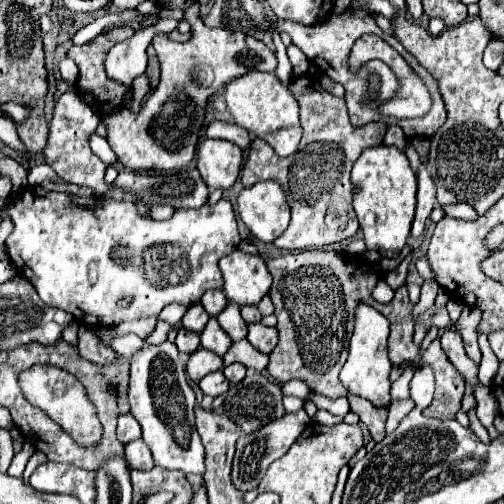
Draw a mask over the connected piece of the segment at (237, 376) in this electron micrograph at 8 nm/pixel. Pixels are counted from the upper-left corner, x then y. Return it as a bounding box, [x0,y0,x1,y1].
[223,362,245,384]

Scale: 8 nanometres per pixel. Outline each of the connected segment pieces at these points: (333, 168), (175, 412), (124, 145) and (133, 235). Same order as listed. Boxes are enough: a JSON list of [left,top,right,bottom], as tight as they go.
[[241,76,387,250],[127,342,203,474],[103,6,277,172],[5,186,239,328]]

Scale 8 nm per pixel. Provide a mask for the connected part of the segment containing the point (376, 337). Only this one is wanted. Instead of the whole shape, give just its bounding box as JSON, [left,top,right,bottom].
[341,302,391,406]

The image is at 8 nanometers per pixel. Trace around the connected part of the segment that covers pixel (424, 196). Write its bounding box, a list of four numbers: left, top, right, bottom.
[411,164,435,238]

